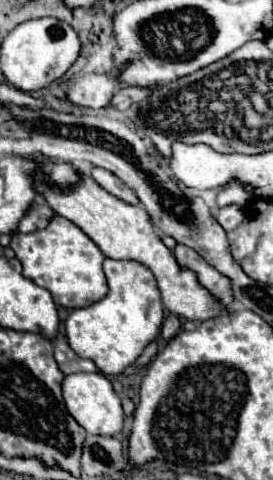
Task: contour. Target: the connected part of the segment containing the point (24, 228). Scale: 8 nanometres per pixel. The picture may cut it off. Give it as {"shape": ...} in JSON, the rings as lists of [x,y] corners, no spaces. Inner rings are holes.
{"shape":[[[34,201],[32,207],[28,209],[28,213],[20,219],[18,223],[18,231],[20,233],[32,233],[32,231],[38,231],[38,229],[44,229],[50,221],[50,217],[54,215],[54,211],[50,209],[48,203],[44,201]]]}

